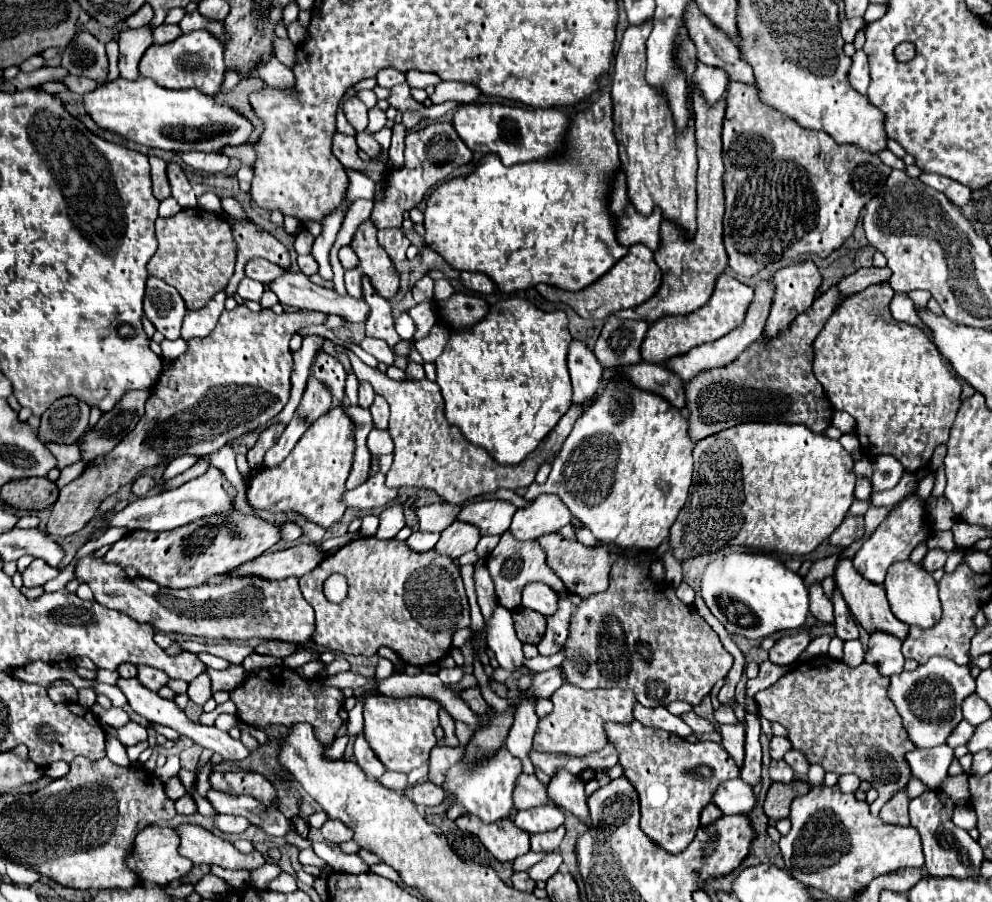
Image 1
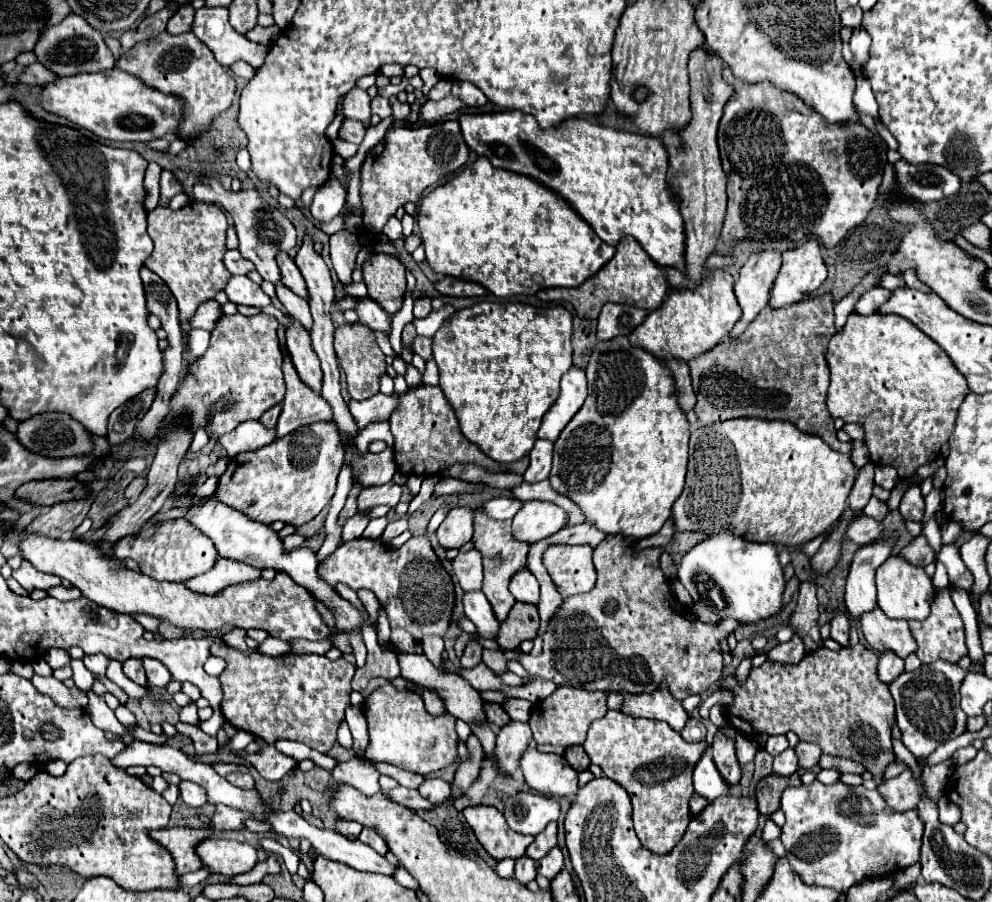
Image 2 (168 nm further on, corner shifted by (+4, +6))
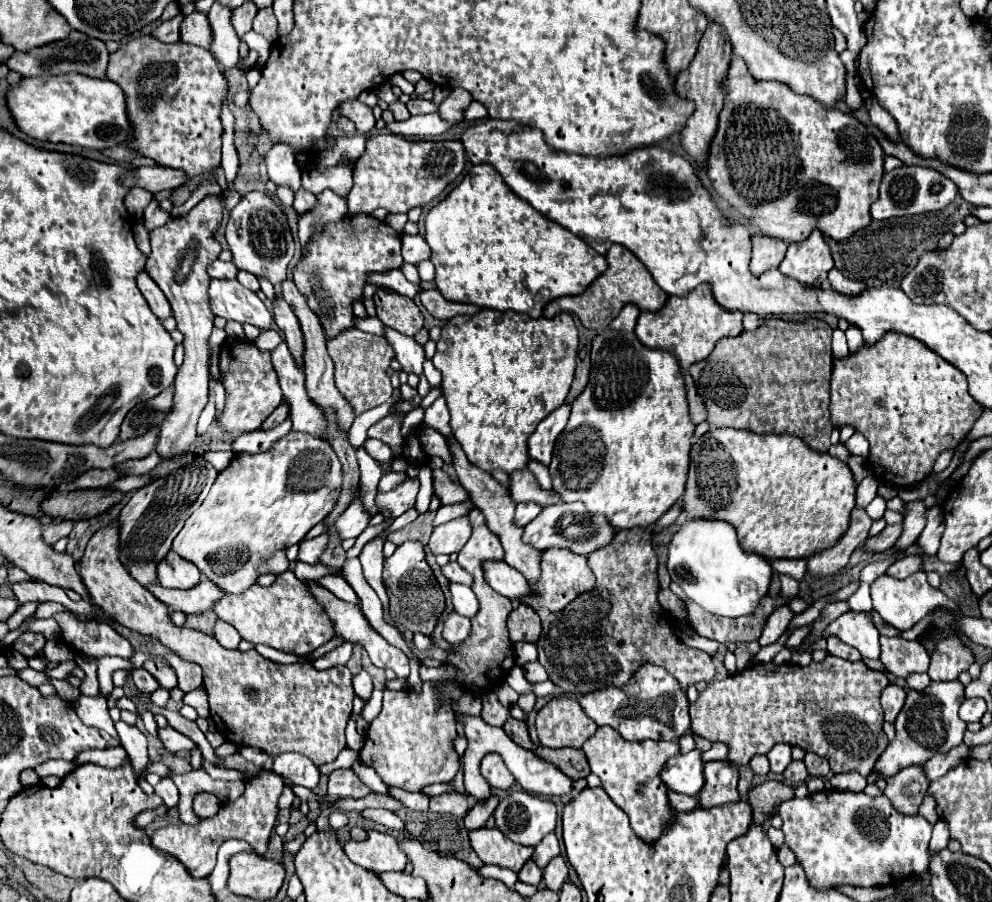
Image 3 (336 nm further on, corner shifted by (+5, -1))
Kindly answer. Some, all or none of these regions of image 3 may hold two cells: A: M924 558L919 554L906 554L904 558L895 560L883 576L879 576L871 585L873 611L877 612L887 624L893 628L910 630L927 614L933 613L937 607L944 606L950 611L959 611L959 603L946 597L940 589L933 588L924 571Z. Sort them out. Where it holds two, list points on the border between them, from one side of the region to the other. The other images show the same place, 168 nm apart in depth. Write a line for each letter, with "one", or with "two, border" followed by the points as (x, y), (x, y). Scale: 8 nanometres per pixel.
A: two, border (923, 570), (916, 571), (902, 579), (885, 573)

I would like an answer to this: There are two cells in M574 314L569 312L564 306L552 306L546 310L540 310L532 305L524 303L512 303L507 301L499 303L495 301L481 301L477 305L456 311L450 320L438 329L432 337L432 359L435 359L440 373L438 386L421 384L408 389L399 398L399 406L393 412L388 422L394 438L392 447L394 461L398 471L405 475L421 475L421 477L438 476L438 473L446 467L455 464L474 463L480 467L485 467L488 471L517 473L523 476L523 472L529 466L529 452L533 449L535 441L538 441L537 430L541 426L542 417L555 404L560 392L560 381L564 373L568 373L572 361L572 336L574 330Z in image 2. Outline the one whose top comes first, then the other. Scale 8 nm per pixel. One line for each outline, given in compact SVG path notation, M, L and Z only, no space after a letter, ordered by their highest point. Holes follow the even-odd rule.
M483 300L456 311L432 337L432 359L437 362L440 373L438 386L453 406L461 433L492 461L501 464L521 461L529 456L535 441L538 441L537 430L542 417L555 404L564 373L574 366L574 316L562 305L540 310L522 302Z
M421 384L408 389L400 396L399 406L388 422L394 438L392 447L394 461L398 471L408 476L438 476L438 473L446 467L466 463L474 463L485 467L488 471L517 473L517 475L523 476L523 472L529 466L528 457L511 464L497 463L486 457L476 445L470 443L461 433L453 406L445 398L445 394L439 386Z

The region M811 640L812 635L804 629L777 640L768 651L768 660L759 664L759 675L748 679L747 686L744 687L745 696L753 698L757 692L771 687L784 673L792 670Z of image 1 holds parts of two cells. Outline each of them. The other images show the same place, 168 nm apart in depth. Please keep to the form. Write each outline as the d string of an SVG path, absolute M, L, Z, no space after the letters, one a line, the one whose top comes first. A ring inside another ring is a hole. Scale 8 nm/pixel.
M804 629L794 635L782 637L768 651L768 661L782 666L796 665L799 663L800 655L803 654L811 640L812 635L808 630Z
M765 660L764 663L760 663L759 675L753 679L748 679L747 686L744 687L745 696L747 695L747 697L753 698L757 692L771 687L784 673L788 673L788 671L792 670L794 666L794 664L786 666L775 665L775 663L771 663L771 661L768 660Z

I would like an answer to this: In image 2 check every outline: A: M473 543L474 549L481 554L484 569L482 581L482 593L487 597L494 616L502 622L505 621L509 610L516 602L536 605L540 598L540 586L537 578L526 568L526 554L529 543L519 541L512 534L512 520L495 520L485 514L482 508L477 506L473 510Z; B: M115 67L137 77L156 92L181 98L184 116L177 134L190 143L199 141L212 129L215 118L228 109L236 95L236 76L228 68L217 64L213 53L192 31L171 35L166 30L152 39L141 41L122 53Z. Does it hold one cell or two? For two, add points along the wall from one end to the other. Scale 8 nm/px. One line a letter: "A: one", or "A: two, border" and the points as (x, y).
A: two, border (525, 568), (519, 569), (509, 579), (509, 591), (516, 601)
B: one

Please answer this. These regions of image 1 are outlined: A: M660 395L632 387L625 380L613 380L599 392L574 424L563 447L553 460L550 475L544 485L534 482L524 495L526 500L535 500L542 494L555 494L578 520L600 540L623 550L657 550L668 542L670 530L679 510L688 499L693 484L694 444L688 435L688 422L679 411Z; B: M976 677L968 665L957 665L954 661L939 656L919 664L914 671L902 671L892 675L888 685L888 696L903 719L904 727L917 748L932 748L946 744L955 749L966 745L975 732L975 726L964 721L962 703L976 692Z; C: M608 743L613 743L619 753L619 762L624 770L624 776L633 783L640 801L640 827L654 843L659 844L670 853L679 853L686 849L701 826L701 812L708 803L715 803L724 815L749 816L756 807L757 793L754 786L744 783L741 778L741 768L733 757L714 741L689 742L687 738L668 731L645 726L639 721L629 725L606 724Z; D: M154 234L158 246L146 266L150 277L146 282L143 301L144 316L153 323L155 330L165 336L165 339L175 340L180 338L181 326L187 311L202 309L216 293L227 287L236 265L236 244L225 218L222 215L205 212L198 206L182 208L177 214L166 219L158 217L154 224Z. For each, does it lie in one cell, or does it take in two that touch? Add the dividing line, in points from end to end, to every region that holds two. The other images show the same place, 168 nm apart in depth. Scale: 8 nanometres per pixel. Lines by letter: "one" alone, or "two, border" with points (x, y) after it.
A: one
B: two, border (963, 720), (946, 736), (946, 743)
C: two, border (739, 778), (730, 778), (723, 782), (716, 789), (712, 797), (713, 802)
D: two, border (150, 276), (157, 276), (165, 283), (170, 284), (177, 291), (188, 309)

